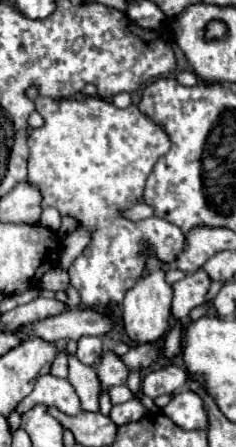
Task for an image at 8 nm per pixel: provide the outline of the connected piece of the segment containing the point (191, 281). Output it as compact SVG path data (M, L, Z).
M195 271L187 273L181 281L173 283L173 317L175 319L185 319L191 309L203 305L205 295L209 291L209 275L205 271Z

